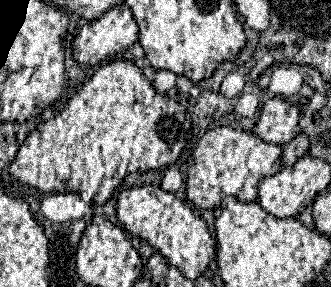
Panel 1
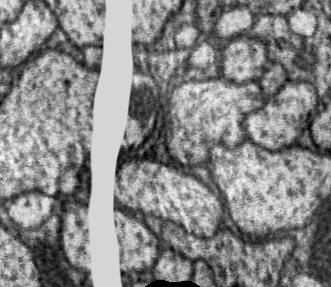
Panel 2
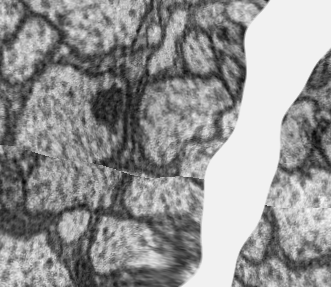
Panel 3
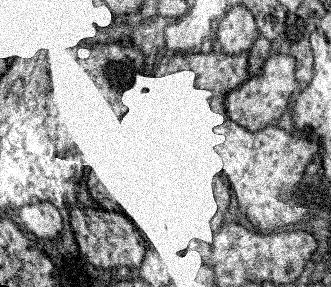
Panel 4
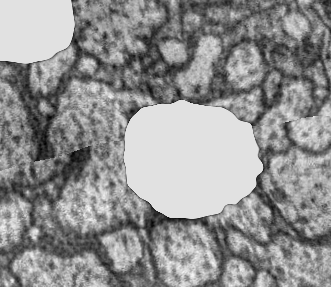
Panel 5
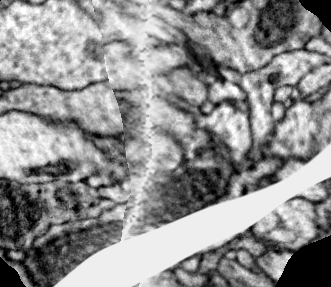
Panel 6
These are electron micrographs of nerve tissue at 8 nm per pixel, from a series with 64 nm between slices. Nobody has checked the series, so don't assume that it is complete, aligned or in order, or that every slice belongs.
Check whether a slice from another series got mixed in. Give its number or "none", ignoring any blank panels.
6

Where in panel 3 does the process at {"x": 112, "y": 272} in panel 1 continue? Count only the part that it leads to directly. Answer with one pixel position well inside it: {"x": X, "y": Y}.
{"x": 117, "y": 243}

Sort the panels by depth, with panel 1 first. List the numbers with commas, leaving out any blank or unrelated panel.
1, 2, 3, 4, 5

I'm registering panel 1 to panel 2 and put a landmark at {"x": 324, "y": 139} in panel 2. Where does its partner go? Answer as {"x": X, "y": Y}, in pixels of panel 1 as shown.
{"x": 324, "y": 219}

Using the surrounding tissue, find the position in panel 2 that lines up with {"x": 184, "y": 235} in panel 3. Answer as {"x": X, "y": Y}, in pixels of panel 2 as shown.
{"x": 165, "y": 225}

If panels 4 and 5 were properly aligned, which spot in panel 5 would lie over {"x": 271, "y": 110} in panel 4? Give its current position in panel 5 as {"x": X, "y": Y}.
{"x": 327, "y": 129}

